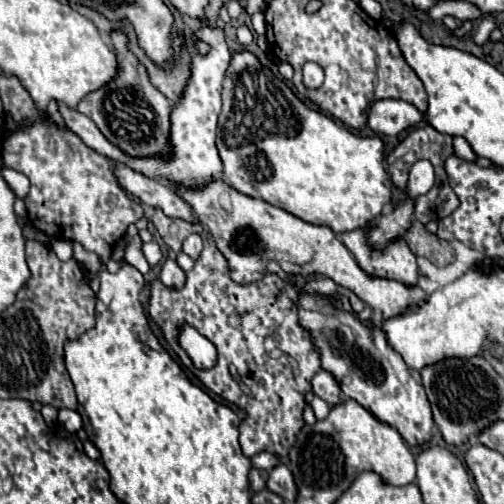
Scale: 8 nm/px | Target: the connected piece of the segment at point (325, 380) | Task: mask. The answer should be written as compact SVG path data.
M318 371L314 377L312 377L312 391L324 399L326 403L330 405L336 405L342 401L342 397L338 395L338 383L334 381L334 377L326 371Z

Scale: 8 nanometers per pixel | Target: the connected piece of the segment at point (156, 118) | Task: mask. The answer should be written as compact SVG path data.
M112 31L108 35L108 43L118 57L118 73L104 87L88 93L78 103L78 111L88 115L108 141L134 157L168 153L170 147L166 145L166 137L170 135L170 101L158 89L154 89L146 67L138 61L138 57L132 55L128 49L128 37L122 31Z

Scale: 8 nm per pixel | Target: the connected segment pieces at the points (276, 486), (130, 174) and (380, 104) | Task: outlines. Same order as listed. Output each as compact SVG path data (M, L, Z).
M276 465L270 475L268 475L268 481L266 481L266 487L280 495L282 499L288 499L288 501L294 501L298 491L296 491L296 485L294 485L294 479L292 479L292 473L288 471L286 465Z
M114 163L114 175L116 175L118 183L128 193L138 197L144 205L158 207L168 217L196 223L192 207L178 195L178 191L174 187L168 187L156 179L150 179L150 177L146 177L126 165L118 165L118 163Z
M380 99L374 101L370 109L368 125L380 135L398 135L404 129L416 125L420 119L422 113L412 103L400 99Z

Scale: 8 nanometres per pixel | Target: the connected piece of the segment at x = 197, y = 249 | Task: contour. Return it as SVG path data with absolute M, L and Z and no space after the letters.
M192 233L190 237L186 237L182 251L184 251L188 257L192 257L192 259L196 261L196 259L200 257L200 253L202 253L202 239L200 239L200 235Z

